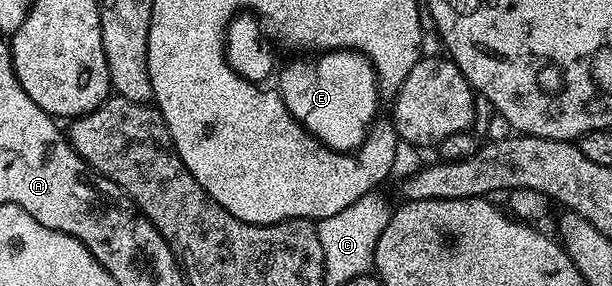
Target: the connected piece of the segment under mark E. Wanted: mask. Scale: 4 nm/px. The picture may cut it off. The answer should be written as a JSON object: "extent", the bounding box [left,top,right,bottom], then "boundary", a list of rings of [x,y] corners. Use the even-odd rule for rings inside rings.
{"extent":[278,51,377,151],"boundary":[[[323,51],[316,59],[295,59],[279,79],[278,94],[294,119],[299,120],[319,142],[333,151],[353,151],[363,144],[372,126],[371,110],[375,107],[377,80],[375,68],[358,51]]]}

